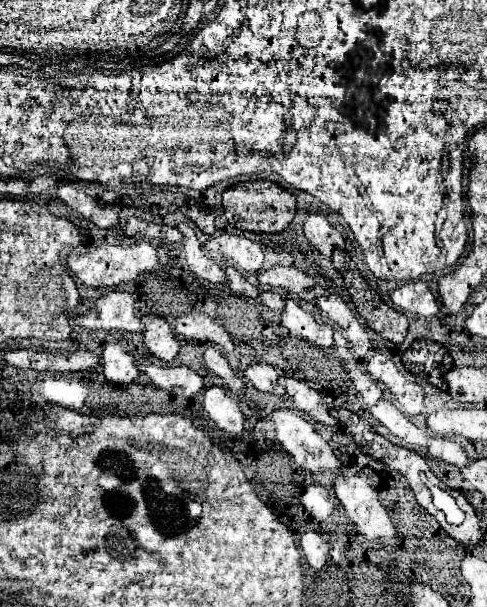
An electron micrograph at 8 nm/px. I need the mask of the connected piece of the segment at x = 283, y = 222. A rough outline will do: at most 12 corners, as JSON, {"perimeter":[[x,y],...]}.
{"perimeter":[[239,180],[231,226],[283,232],[295,196],[271,180]]}

